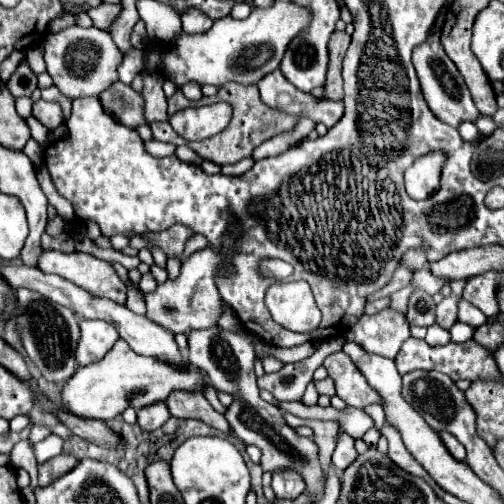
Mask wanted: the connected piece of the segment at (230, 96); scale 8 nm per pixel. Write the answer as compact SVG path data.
M224 84L224 86L218 90L216 96L212 96L212 98L202 98L202 100L198 100L198 102L186 100L186 98L182 96L182 92L178 90L172 98L168 98L168 116L172 116L172 114L176 114L176 112L180 112L180 110L184 110L184 108L188 108L188 106L206 106L206 104L214 104L214 102L226 102L226 104L232 106L232 120L230 120L230 124L224 128L224 132L220 132L220 134L216 134L216 136L210 136L210 138L206 138L206 140L202 140L202 142L186 142L184 138L180 138L178 134L174 134L174 130L172 130L172 126L170 126L168 122L152 122L152 124L150 124L150 130L152 130L154 140L170 142L170 144L174 144L174 146L186 144L186 146L192 148L200 158L212 160L212 162L224 166L224 164L236 164L236 162L240 162L242 158L252 156L252 150L254 150L256 146L260 146L264 140L276 136L276 134L282 134L282 132L292 130L292 128L296 126L296 122L300 120L300 118L296 118L296 116L288 116L288 114L284 114L284 112L280 112L280 110L268 108L268 106L260 100L256 86L234 86L234 84Z

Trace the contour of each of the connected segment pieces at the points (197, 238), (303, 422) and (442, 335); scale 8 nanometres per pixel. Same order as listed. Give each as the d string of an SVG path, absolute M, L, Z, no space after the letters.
M192 234L192 236L186 240L186 250L184 250L184 256L188 258L188 256L192 256L194 252L204 250L206 246L208 246L208 240L206 240L204 236L200 236L200 234Z
M286 413L284 416L286 423L292 427L309 426L317 436L317 446L319 448L319 461L324 472L324 478L327 478L331 456L334 452L339 433L339 426L332 421L319 421L312 419L302 419L293 414Z
M434 324L434 326L428 328L428 334L426 334L424 340L426 340L430 346L442 346L442 344L448 344L448 342L450 342L450 332Z

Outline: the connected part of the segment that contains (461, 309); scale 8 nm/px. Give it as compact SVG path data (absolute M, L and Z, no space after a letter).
M460 300L460 304L458 304L458 322L464 322L472 328L480 328L482 324L486 324L486 316L480 310L476 310L472 304L468 304L466 300Z

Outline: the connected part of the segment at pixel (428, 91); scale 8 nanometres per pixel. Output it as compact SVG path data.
M430 34L428 40L420 46L414 48L412 52L412 64L416 68L416 76L420 80L420 88L424 94L426 104L430 106L430 110L446 124L450 126L458 126L462 120L474 120L478 118L478 110L472 102L472 96L458 72L458 68L454 66L454 62L446 56L444 48L440 46L440 38L438 34Z

